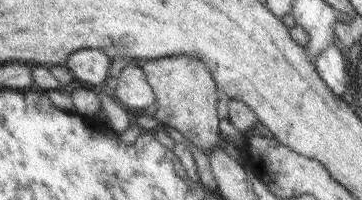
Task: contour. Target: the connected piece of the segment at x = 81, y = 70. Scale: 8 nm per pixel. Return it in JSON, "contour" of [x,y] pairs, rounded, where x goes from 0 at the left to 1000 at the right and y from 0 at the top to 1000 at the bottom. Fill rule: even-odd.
{"contour":[[[265,245],[204,260],[177,315],[210,395],[249,425],[287,425],[304,390],[301,360],[312,295]]]}

